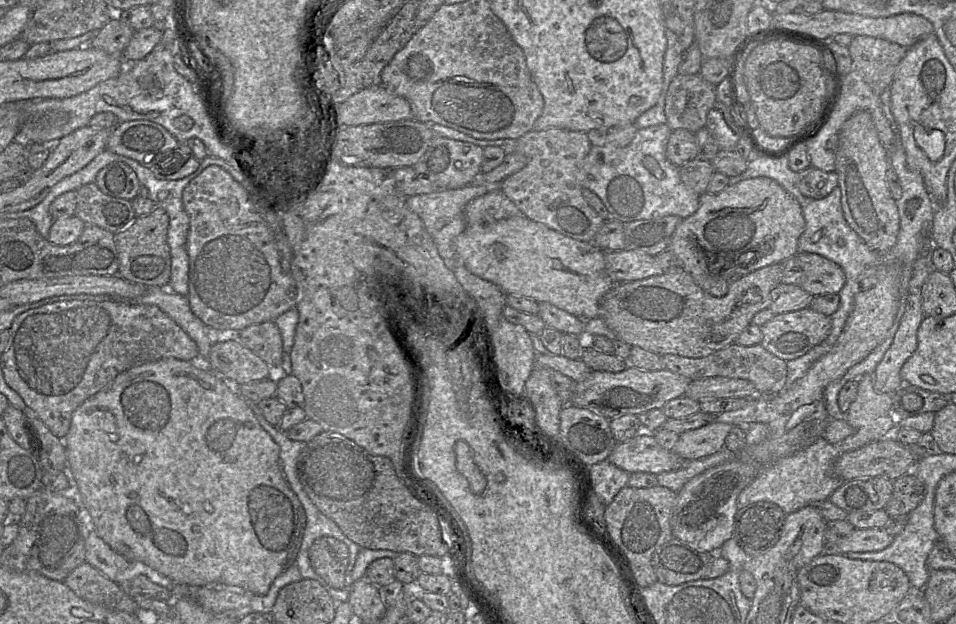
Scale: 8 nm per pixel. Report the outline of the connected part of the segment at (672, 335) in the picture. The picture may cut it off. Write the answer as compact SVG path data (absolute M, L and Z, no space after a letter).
M773 264L760 270L754 271L734 281L730 285L729 290L725 296L714 297L704 291L699 285L697 285L691 275L682 266L673 267L670 269L665 269L665 271L660 275L651 276L641 280L615 283L614 286L608 292L606 292L599 301L599 317L605 322L607 327L614 332L618 340L623 341L630 346L638 346L644 350L656 353L658 355L673 354L687 358L702 358L735 343L743 330L752 324L753 317L761 310L769 309L770 303L772 301L772 291L779 284L781 284L781 279L782 265Z

